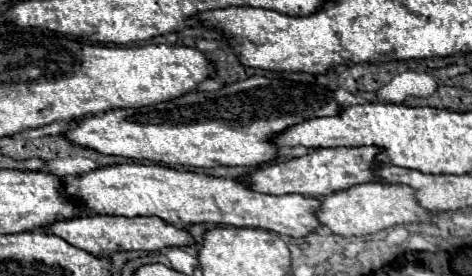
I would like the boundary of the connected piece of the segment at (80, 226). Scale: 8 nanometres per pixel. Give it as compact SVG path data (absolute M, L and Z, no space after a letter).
M76 216L70 220L60 220L44 228L46 234L60 236L68 244L90 252L94 256L110 256L114 252L122 250L162 250L168 246L186 246L192 244L192 238L186 230L180 230L176 226L170 226L162 222L156 216L138 216L138 218L126 218L126 216Z

